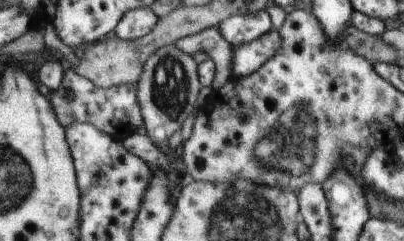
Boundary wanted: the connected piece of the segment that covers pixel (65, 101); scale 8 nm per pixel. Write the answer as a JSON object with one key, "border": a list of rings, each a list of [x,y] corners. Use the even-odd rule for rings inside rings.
{"border":[[[73,67],[66,71],[63,86],[55,91],[54,105],[57,116],[66,129],[74,124],[92,124],[110,134],[115,140],[125,141],[141,127],[146,127],[137,85],[101,88],[90,78],[76,73]]]}

